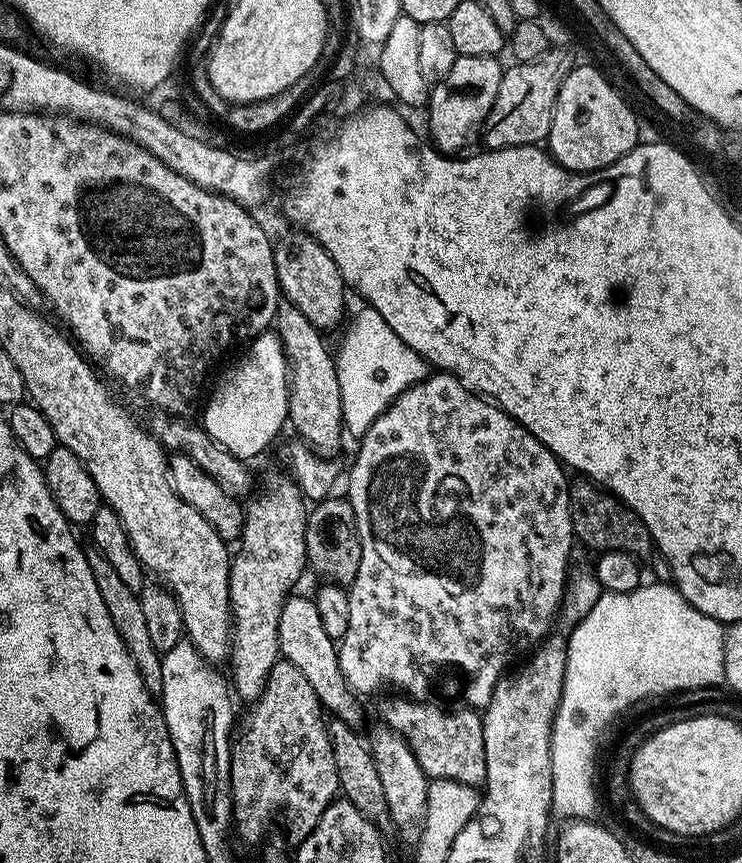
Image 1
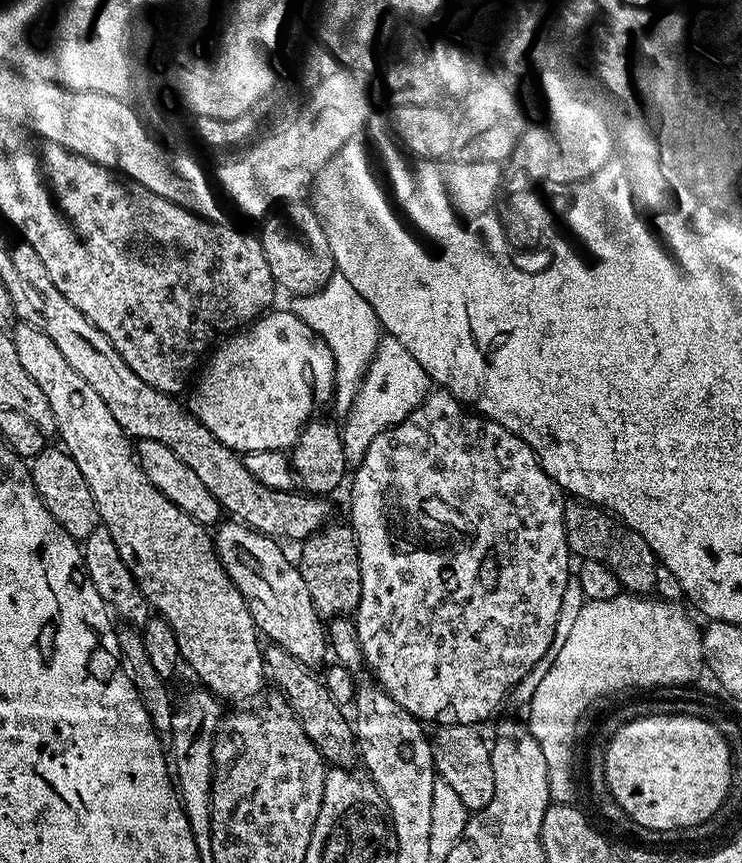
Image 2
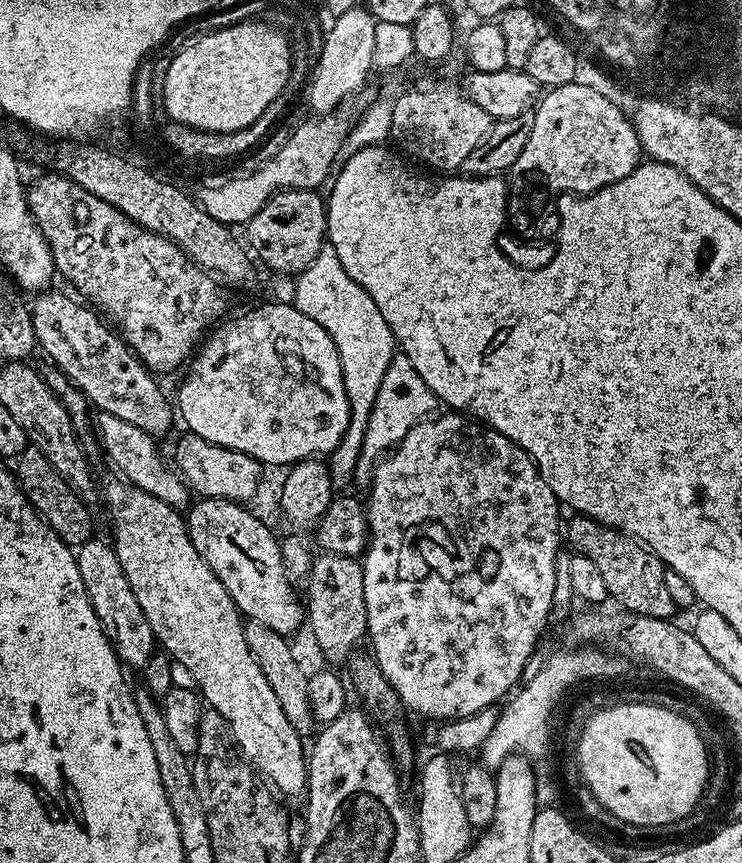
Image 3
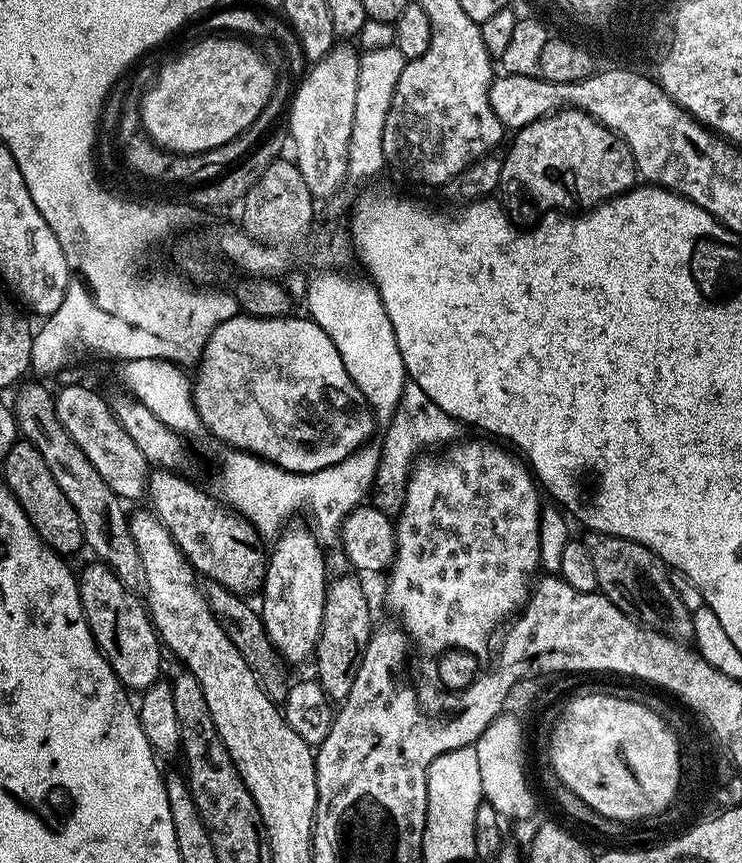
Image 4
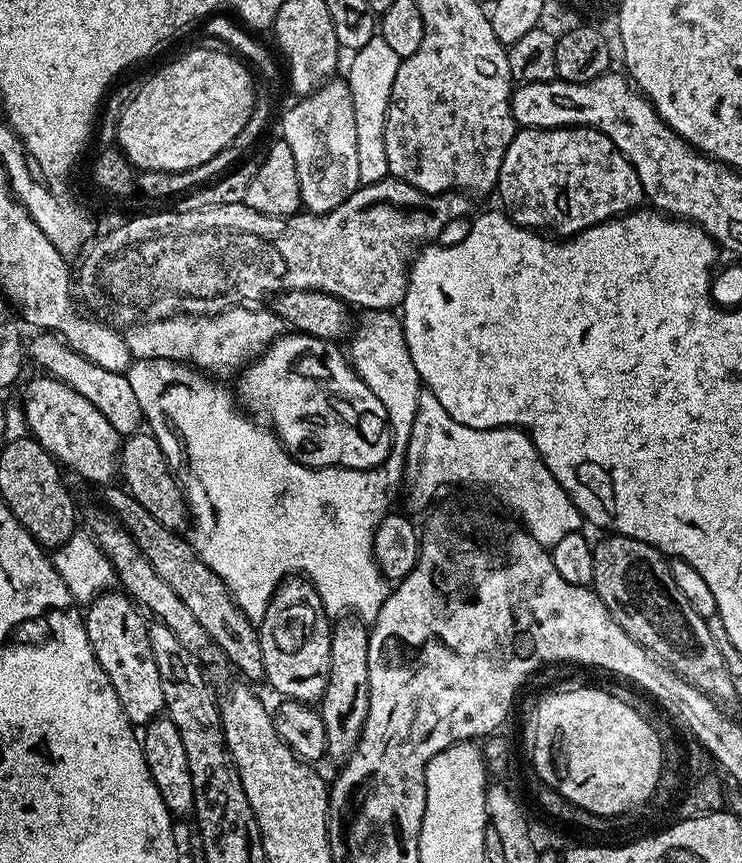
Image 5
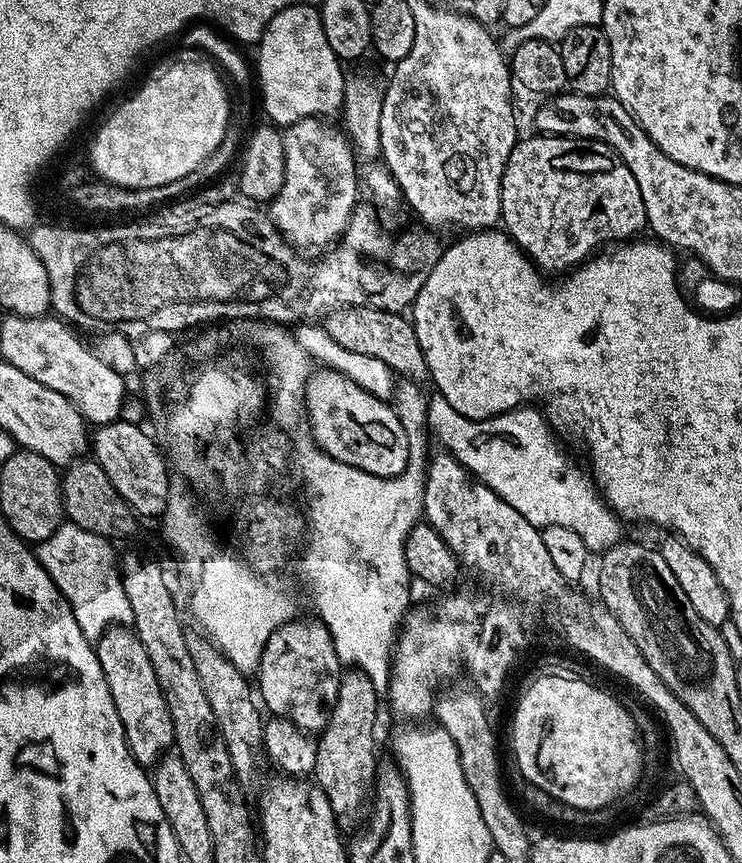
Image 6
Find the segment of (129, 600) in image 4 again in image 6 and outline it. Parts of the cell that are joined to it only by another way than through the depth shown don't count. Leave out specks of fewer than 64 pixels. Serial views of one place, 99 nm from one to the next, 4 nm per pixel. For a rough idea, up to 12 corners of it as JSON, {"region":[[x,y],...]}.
{"region":[[128,626],[94,644],[128,753],[154,766],[174,744],[158,674]]}

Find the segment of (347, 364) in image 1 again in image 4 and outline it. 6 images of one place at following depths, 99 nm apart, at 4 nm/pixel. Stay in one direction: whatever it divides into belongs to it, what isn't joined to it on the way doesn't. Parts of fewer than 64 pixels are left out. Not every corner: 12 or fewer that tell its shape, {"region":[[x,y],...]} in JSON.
{"region":[[405,383],[378,456],[371,507],[395,518],[425,450],[458,424],[422,386]]}

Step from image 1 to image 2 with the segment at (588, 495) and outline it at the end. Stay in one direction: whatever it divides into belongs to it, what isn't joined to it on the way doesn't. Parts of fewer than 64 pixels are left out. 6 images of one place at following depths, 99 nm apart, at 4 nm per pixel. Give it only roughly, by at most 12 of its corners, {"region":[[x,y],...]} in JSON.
{"region":[[568,498],[569,553],[648,594],[657,559],[646,538],[597,504]]}

